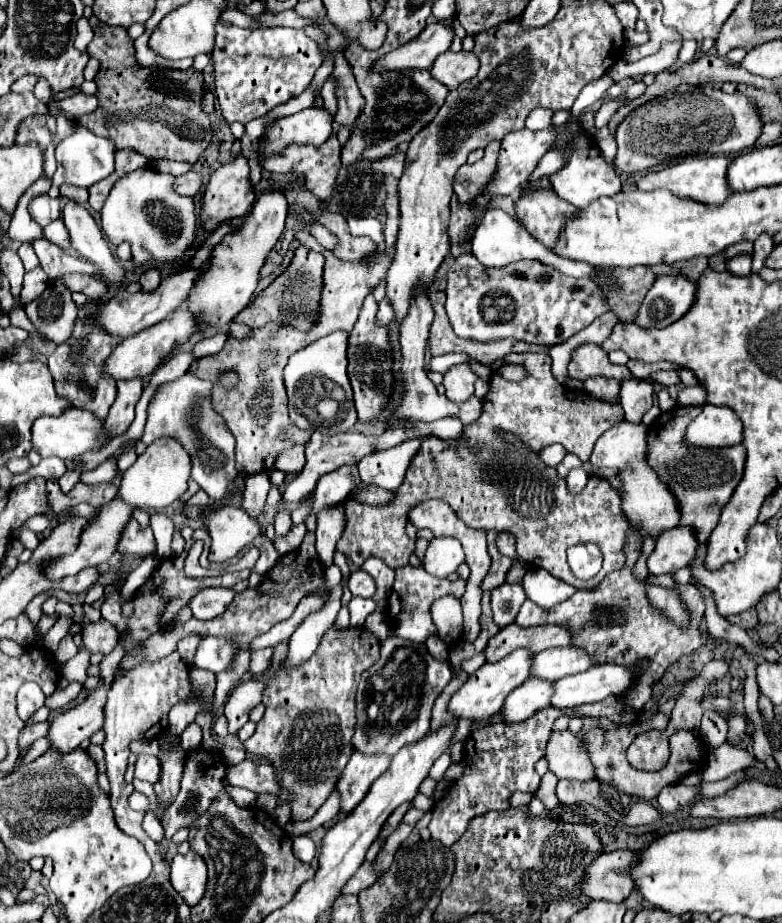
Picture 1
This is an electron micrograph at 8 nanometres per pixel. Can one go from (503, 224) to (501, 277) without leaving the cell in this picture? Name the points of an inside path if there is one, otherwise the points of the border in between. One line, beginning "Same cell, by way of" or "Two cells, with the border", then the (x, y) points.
Two cells, with the border (472, 253), (481, 264), (488, 267), (502, 268), (517, 260), (537, 259), (542, 261), (543, 264), (553, 266), (556, 269)

